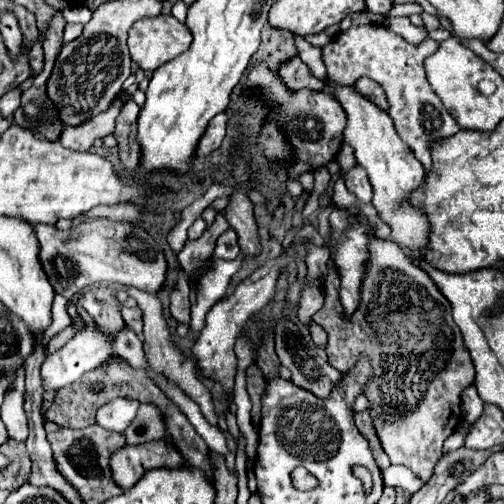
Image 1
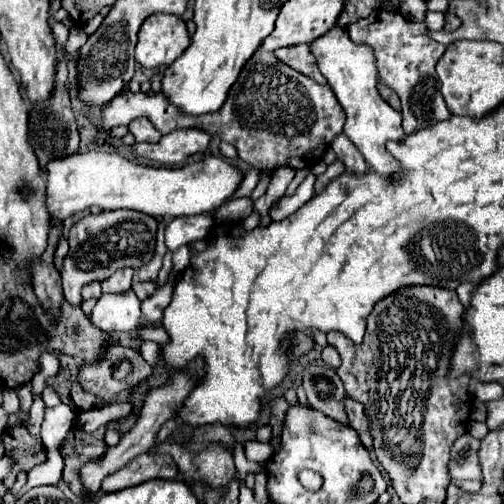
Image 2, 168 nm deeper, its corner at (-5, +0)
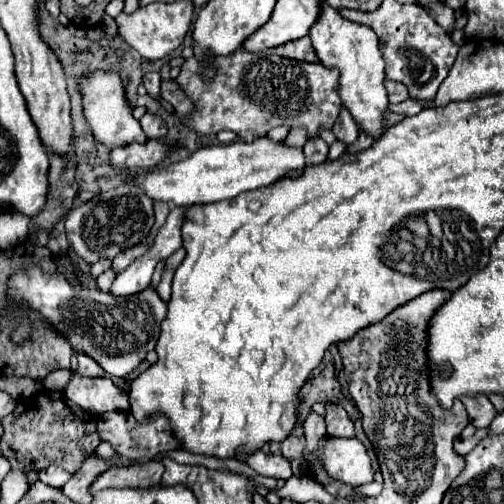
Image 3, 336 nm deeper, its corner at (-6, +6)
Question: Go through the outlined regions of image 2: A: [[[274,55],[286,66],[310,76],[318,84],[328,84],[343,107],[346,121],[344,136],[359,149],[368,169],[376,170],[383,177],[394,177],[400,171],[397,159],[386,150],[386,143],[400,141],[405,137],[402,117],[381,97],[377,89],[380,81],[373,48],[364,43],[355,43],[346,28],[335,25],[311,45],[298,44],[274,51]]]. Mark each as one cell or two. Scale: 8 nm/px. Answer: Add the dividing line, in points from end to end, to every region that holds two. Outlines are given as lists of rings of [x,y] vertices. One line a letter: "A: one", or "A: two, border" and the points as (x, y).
A: two, border (310, 45), (310, 52), (315, 58), (316, 66), (328, 83)

